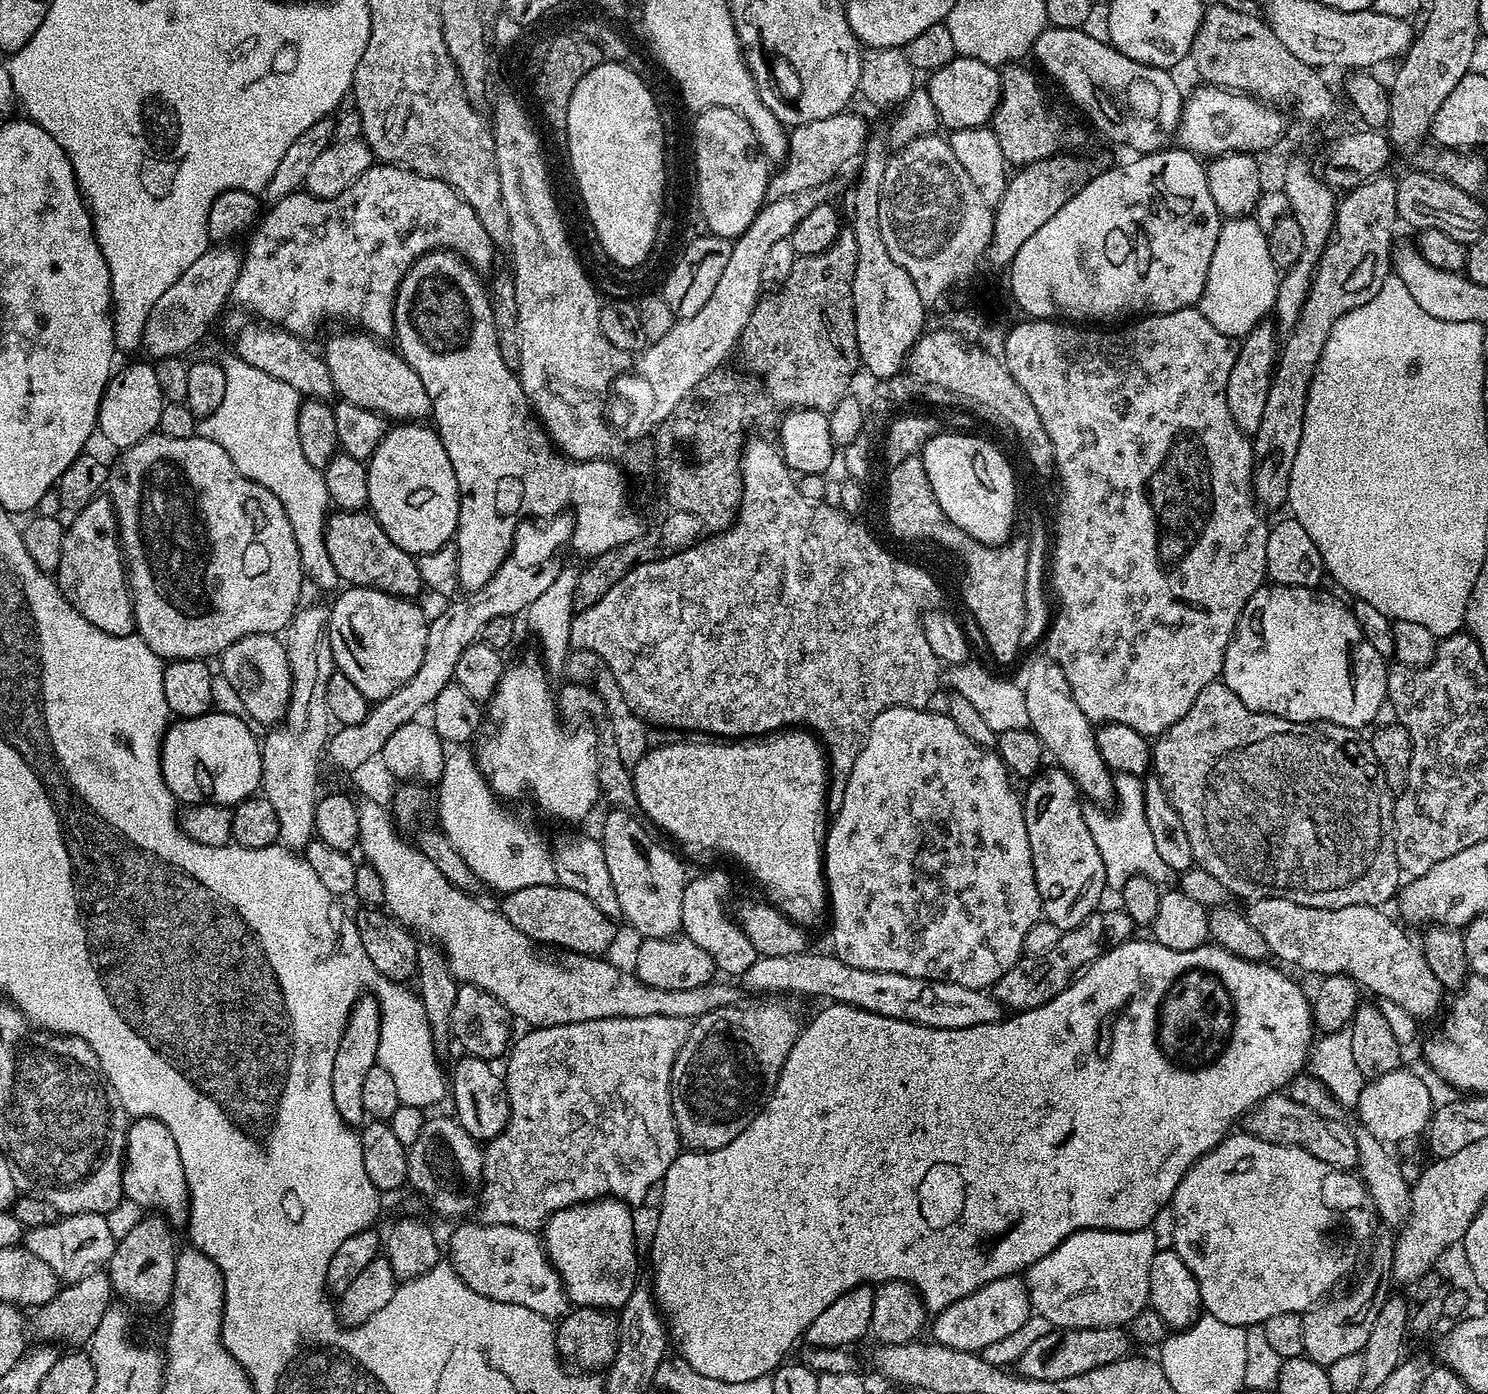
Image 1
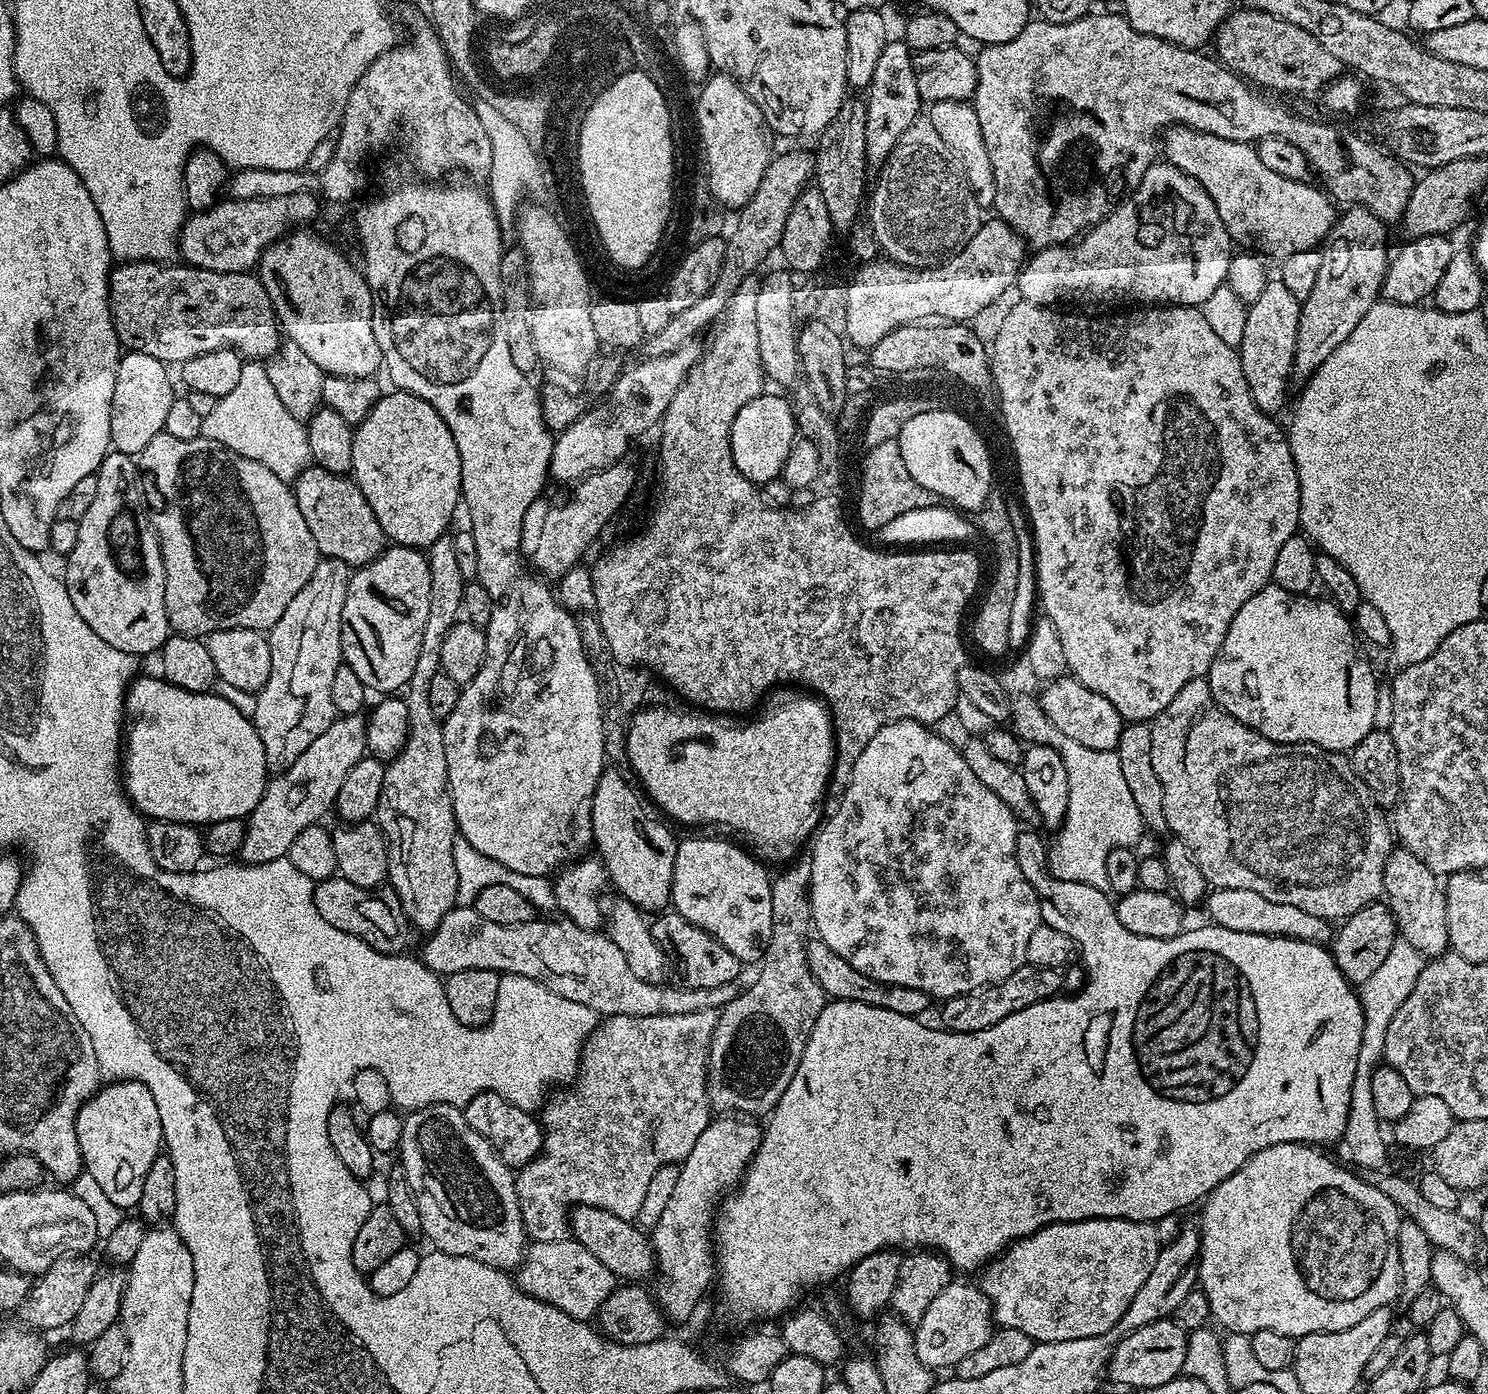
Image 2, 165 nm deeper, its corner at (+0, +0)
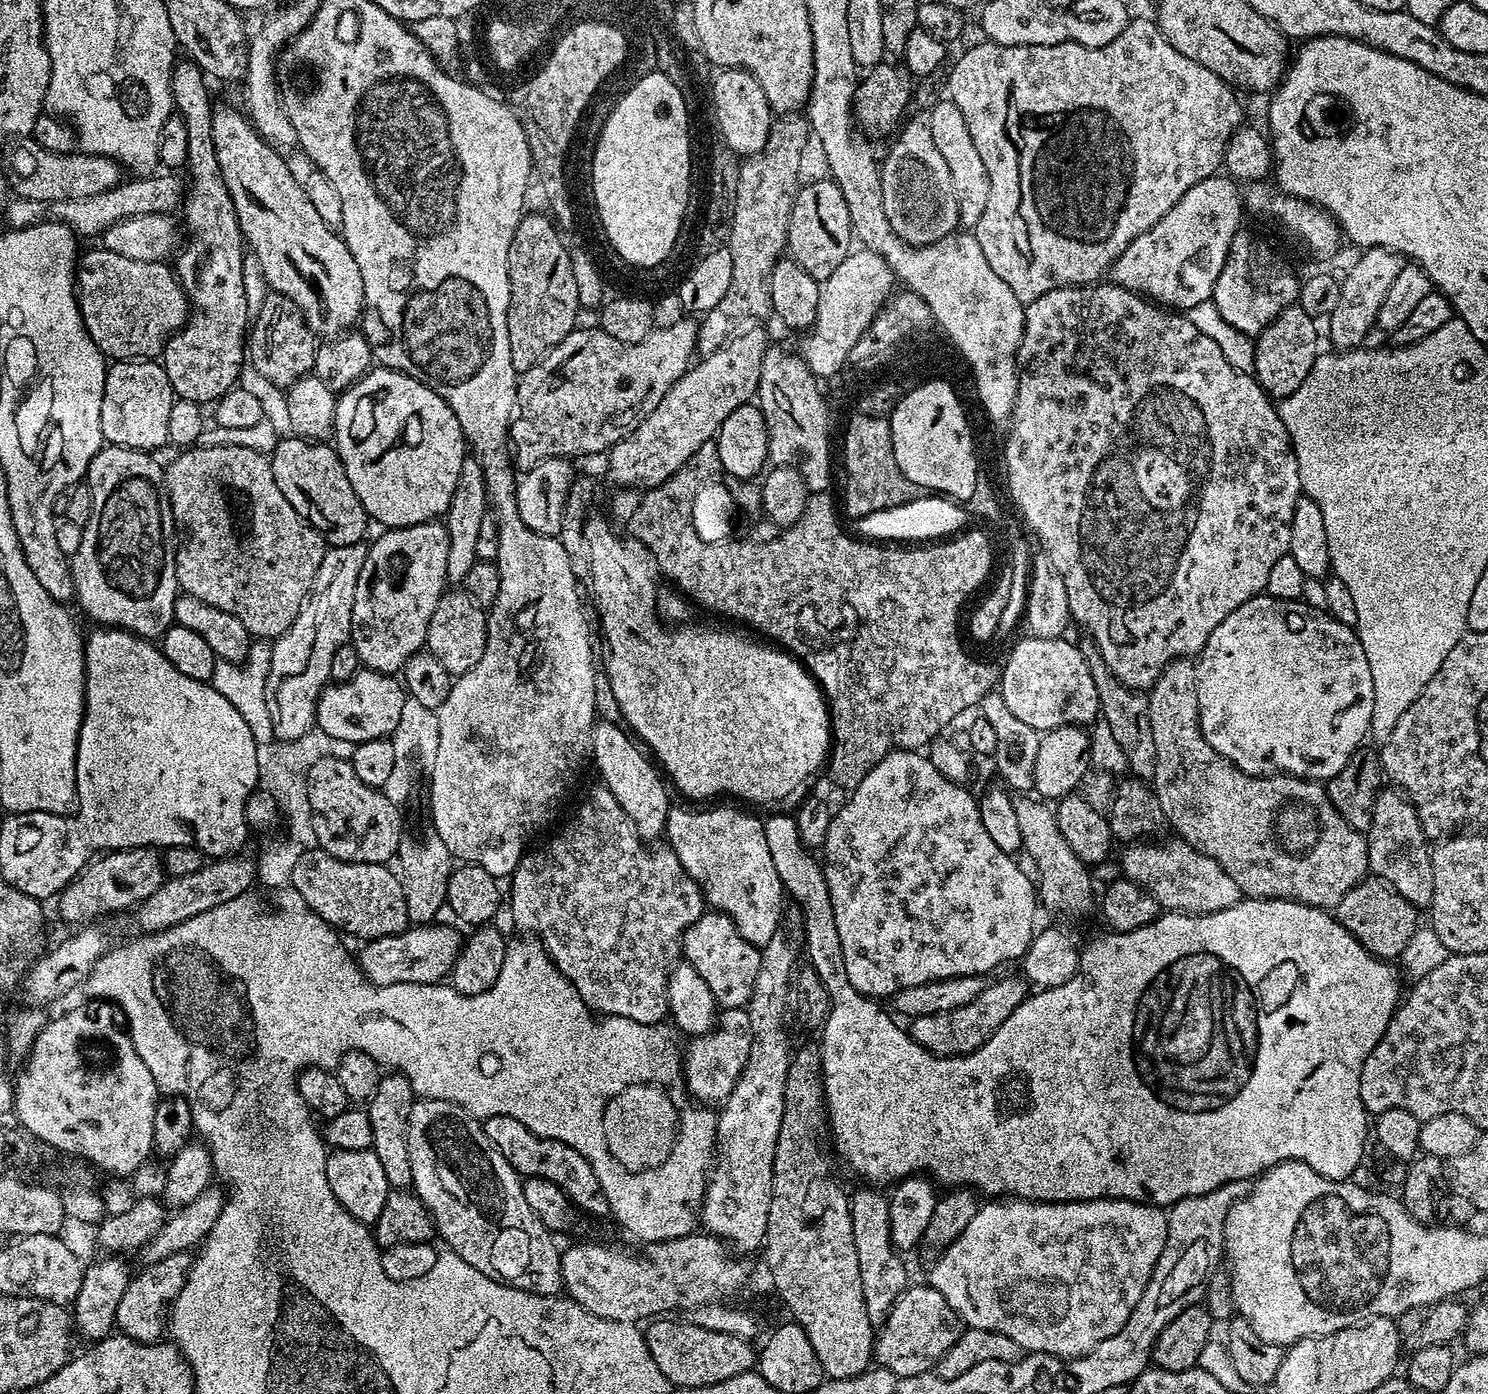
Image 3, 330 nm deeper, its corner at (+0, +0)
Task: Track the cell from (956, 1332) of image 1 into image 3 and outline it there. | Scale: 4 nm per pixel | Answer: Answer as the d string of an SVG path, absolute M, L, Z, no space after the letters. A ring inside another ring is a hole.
M909 1286L894 1302L886 1322L874 1336L874 1360L896 1376L919 1376L927 1373L942 1358L958 1335L958 1317L952 1307L930 1286Z

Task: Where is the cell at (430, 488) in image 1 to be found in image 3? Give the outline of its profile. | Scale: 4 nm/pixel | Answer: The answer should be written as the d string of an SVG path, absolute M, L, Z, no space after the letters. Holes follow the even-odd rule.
M383 366L373 367L360 377L347 392L339 393L338 423L334 433L337 449L388 448L377 460L363 464L356 460L345 463L344 469L369 517L385 529L409 528L415 524L431 524L439 521L452 507L456 489L460 487L460 475L466 459L466 441L454 410L441 396L434 394L422 382Z

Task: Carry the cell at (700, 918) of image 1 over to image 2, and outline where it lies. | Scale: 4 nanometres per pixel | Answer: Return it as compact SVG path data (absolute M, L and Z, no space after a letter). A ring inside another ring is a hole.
M681 839L676 846L670 904L675 912L686 918L686 922L706 930L706 934L722 942L722 946L726 946L726 950L730 950L730 954L734 954L741 965L748 966L763 960L766 946L770 946L772 880L770 873L764 869L767 867L751 851L736 844L728 840Z

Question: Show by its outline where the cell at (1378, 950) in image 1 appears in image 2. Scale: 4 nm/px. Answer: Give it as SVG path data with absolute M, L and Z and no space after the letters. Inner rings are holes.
M1218 888L1209 891L1206 897L1207 908L1208 916L1212 919L1209 921L1226 930L1238 930L1246 934L1289 936L1295 940L1314 940L1317 944L1323 945L1327 945L1334 936L1334 928L1329 921L1318 918L1314 914L1306 914L1306 910L1298 910L1298 906L1270 902L1270 898L1262 898L1262 894L1254 894L1254 890Z

